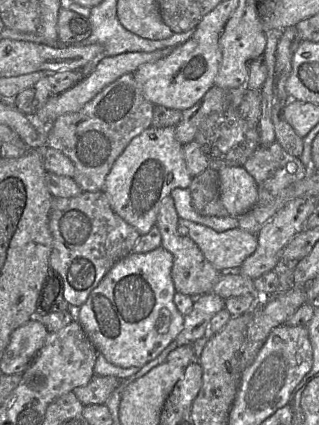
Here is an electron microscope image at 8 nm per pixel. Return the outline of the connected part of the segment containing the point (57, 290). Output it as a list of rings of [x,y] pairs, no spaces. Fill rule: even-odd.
[[[49,270],[40,288],[36,302],[38,317],[67,311],[69,306],[70,304],[63,296],[63,281],[61,276],[54,270]]]

